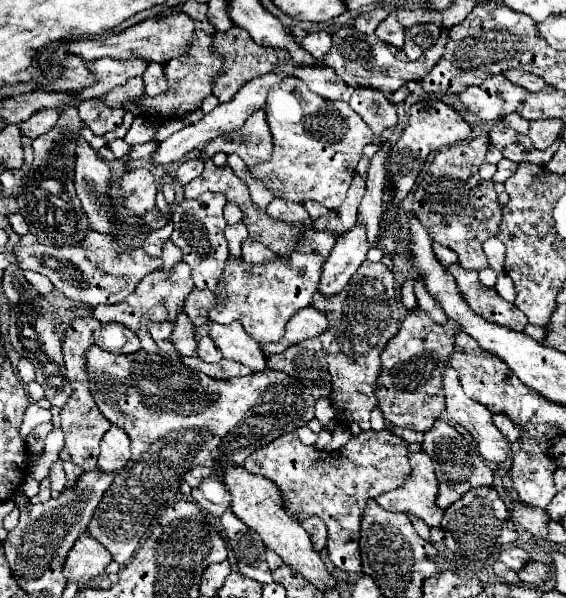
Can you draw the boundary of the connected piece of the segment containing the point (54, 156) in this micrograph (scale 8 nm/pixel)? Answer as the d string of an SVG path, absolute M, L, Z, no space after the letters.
M76 107L64 109L56 125L50 129L50 133L44 133L34 139L34 161L30 165L28 175L24 177L24 183L20 187L20 193L16 197L20 205L20 215L28 223L30 233L46 245L54 247L68 247L72 245L72 235L86 235L88 233L88 221L86 213L82 209L80 199L74 191L74 139L80 135L82 119L78 115Z

